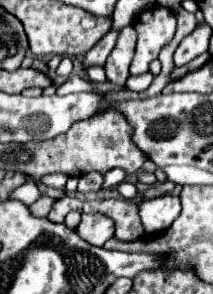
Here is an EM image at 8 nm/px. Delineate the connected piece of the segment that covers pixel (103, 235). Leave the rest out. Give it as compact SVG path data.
M83 214L77 226L79 236L93 246L103 246L113 236L113 230L113 222L103 214Z

